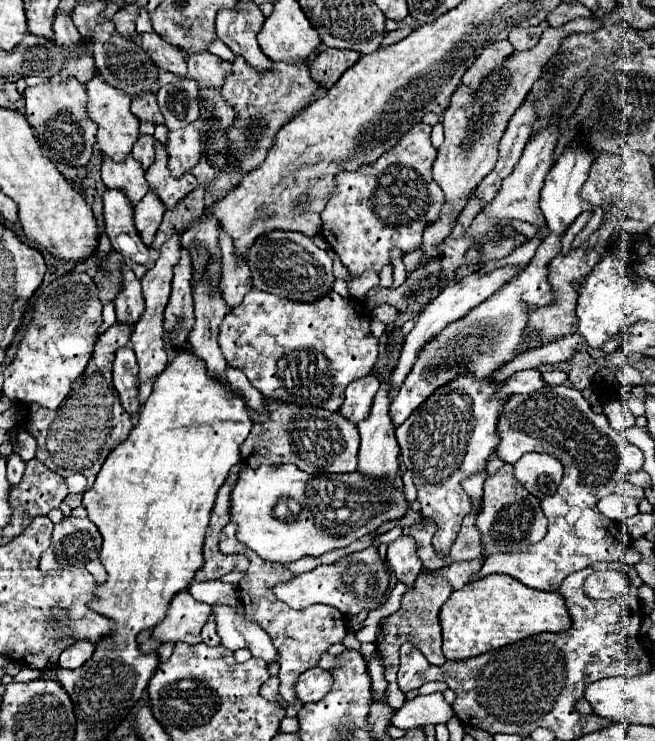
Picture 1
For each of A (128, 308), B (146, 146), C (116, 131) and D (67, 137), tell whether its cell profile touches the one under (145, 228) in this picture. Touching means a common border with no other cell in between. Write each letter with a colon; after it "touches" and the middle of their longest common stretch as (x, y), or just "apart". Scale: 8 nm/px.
A: apart
B: apart
C: apart
D: apart

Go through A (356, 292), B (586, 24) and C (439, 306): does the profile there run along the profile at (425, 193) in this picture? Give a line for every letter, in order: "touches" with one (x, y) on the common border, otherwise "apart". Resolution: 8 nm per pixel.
A: touches (364, 272)
B: touches (444, 197)
C: apart

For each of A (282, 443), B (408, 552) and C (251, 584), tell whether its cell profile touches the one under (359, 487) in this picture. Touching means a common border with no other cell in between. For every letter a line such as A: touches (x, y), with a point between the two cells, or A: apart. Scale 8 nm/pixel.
A: touches (297, 467)
B: apart
C: touches (256, 552)

